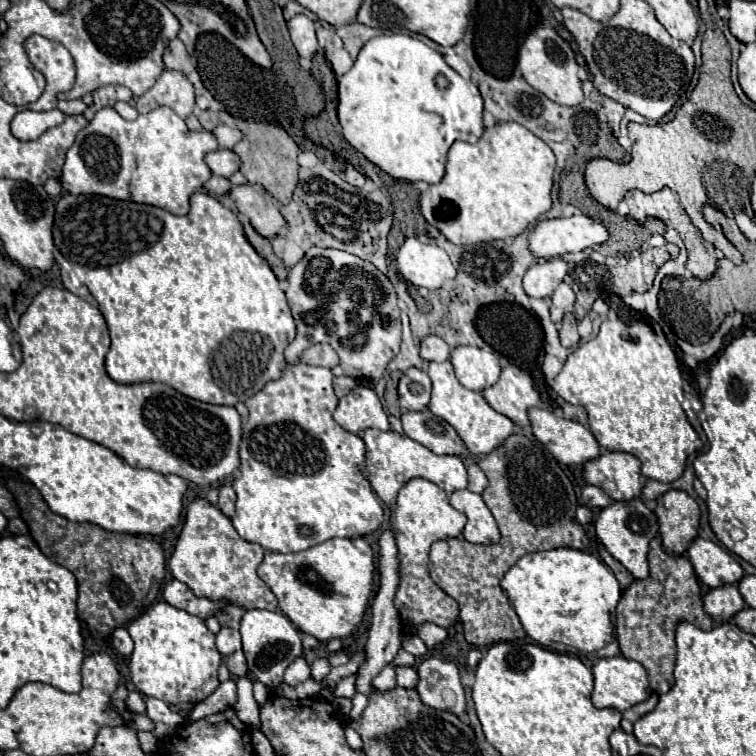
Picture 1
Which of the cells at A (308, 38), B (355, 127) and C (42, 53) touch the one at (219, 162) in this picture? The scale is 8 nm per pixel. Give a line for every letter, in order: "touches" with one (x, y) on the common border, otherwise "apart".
A: apart
B: apart
C: apart

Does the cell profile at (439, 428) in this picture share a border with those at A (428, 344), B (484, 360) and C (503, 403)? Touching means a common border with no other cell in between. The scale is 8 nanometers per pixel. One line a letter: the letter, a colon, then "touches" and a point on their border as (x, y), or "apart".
A: apart
B: apart
C: apart

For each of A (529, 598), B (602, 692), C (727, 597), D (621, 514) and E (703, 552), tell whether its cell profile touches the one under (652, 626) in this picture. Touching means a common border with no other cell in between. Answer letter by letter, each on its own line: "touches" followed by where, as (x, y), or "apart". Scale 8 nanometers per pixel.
A: touches (614, 625)
B: touches (643, 667)
C: touches (705, 610)
D: touches (647, 560)
E: touches (694, 569)

